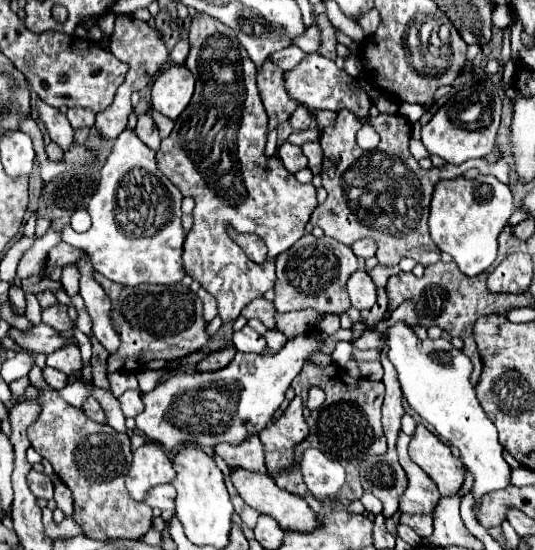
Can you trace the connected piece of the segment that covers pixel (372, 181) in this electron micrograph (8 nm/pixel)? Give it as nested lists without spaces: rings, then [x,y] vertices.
[[[341,110],[335,120],[335,126],[323,130],[321,140],[319,140],[323,152],[325,152],[321,178],[323,178],[323,188],[327,190],[327,200],[313,210],[311,224],[323,228],[325,236],[331,236],[343,244],[345,244],[345,238],[371,238],[371,240],[375,240],[377,260],[381,266],[395,266],[405,256],[421,260],[421,266],[431,266],[441,260],[441,252],[429,236],[429,226],[427,226],[429,202],[431,202],[431,194],[433,194],[435,184],[439,180],[447,178],[451,174],[451,168],[449,166],[445,166],[445,168],[433,166],[431,170],[423,170],[417,164],[417,160],[409,152],[411,124],[403,116],[379,114],[377,118],[367,118],[365,122],[369,126],[373,126],[377,130],[377,134],[381,136],[379,146],[371,152],[359,148],[359,144],[355,142],[355,134],[363,126],[363,120],[359,122],[359,118],[355,114],[351,114],[349,110]]]

